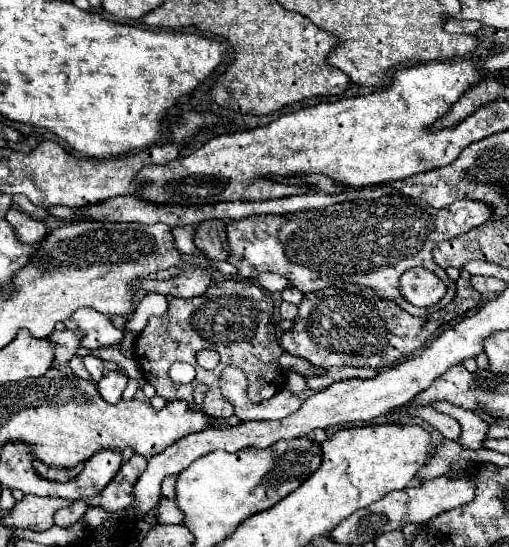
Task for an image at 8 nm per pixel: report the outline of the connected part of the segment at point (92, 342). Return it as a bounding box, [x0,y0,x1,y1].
[65,309,123,349]

